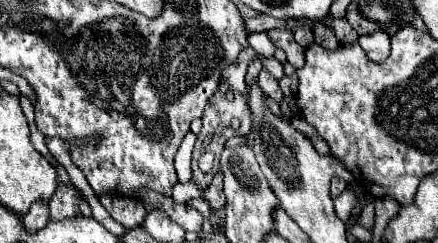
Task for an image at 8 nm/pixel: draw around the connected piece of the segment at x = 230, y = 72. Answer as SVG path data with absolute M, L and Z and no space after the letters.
M251 48L243 50L239 54L239 58L233 64L229 64L229 68L225 68L225 72L221 74L221 82L229 82L229 86L233 90L237 90L243 96L247 96L247 92L245 92L247 90L247 86L245 86L245 74L247 74L247 66L249 66L249 62L251 62L253 56L255 56L255 52Z

